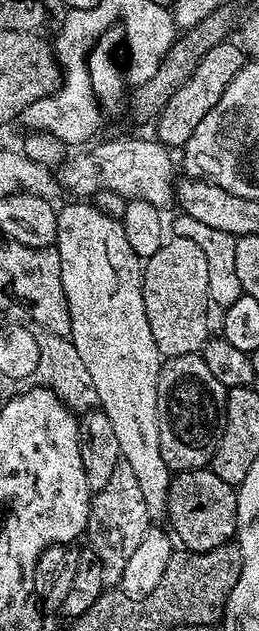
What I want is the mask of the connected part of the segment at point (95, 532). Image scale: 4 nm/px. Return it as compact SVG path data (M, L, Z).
M124 462L118 463L116 470L112 470L112 478L104 486L104 490L93 493L84 533L84 540L90 543L87 544L89 551L93 552L100 562L103 585L121 585L128 558L132 558L136 546L140 546L140 538L144 538L151 526L152 518L144 506L144 494L140 490L136 474L132 474L132 466Z

